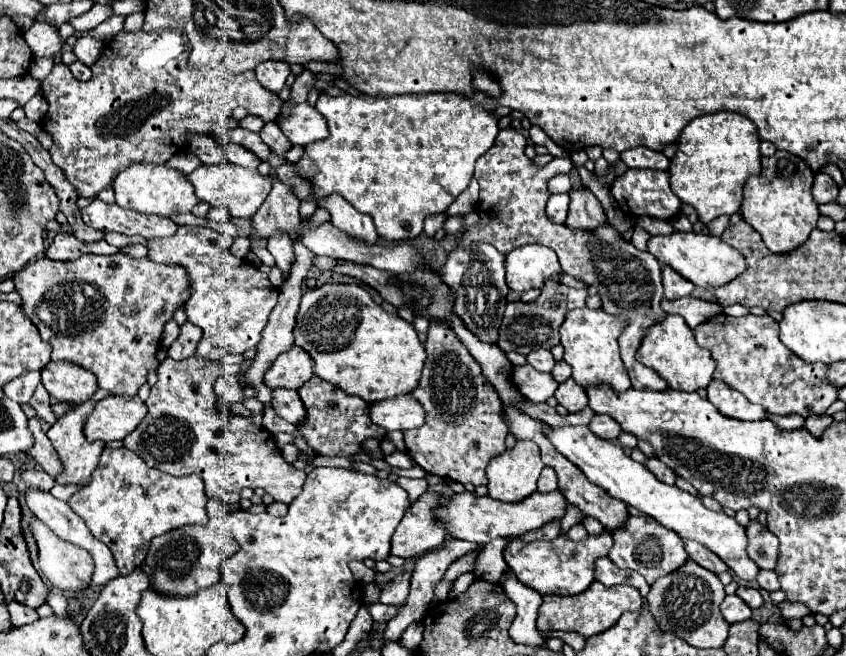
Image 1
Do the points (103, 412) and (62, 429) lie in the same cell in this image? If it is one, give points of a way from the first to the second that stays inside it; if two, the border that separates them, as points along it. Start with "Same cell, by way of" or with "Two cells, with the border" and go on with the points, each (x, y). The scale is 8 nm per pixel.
Two cells, with the border (105, 443), (101, 441), (89, 442), (85, 438), (85, 422), (99, 400), (115, 395)

